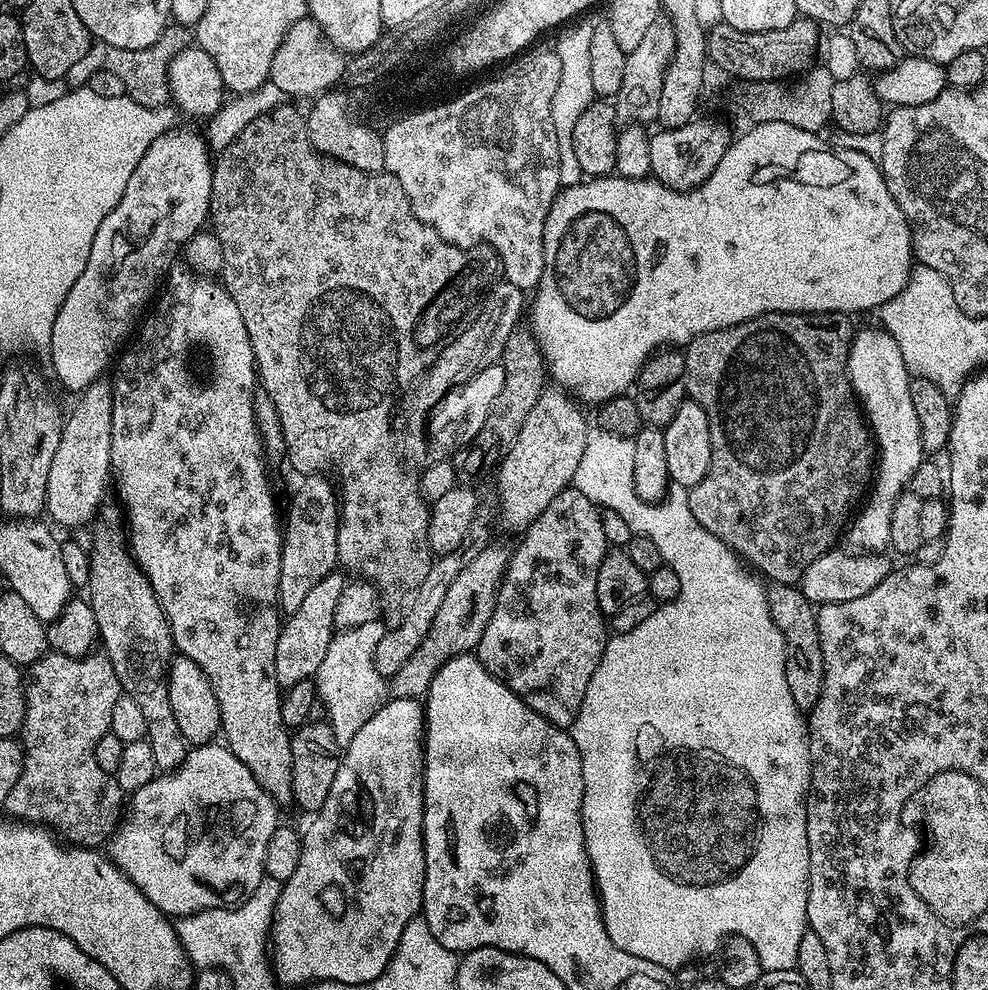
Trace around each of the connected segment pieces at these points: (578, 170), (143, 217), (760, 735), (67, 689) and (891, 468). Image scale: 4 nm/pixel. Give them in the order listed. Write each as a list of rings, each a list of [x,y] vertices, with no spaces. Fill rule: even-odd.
[[[576,22],[565,27],[559,33],[560,41],[554,44],[554,50],[562,62],[562,78],[558,78],[558,90],[554,90],[554,102],[550,102],[550,118],[554,118],[554,134],[558,134],[558,174],[564,188],[581,183],[585,179],[582,166],[578,166],[578,157],[574,154],[574,125],[577,124],[578,117],[582,115],[582,110],[586,110],[586,106],[590,106],[593,100],[597,99],[590,79],[592,24],[580,23]]]
[[[183,126],[163,132],[150,144],[146,154],[142,154],[142,162],[134,166],[134,174],[130,174],[130,182],[126,182],[126,190],[118,206],[114,206],[114,210],[102,218],[102,226],[98,226],[98,234],[94,234],[94,242],[90,246],[86,270],[78,274],[78,282],[74,282],[66,302],[62,302],[62,310],[58,310],[58,318],[54,318],[50,345],[52,368],[61,386],[69,388],[72,394],[83,392],[84,388],[105,375],[104,367],[113,363],[114,357],[121,351],[120,343],[133,335],[142,313],[153,299],[152,291],[156,283],[158,288],[162,277],[173,267],[172,259],[175,256],[177,259],[186,241],[205,227],[209,219],[213,165],[210,156],[208,160],[208,152],[210,145],[201,133],[199,136]]]
[[[599,430],[589,431],[586,438],[586,450],[582,450],[582,460],[578,462],[578,470],[574,474],[572,484],[582,495],[590,498],[592,504],[599,506],[601,509],[609,508],[610,510],[614,510],[614,514],[620,515],[627,522],[633,534],[648,536],[654,542],[654,546],[658,546],[665,565],[678,566],[680,573],[678,598],[653,607],[650,618],[646,618],[646,622],[638,622],[638,626],[634,626],[634,630],[609,635],[608,645],[604,647],[604,653],[602,654],[602,662],[598,662],[598,670],[594,670],[594,674],[590,678],[590,686],[586,686],[586,698],[582,698],[582,706],[578,710],[576,720],[572,723],[570,729],[572,741],[578,746],[578,754],[582,762],[584,797],[582,798],[580,809],[582,810],[582,822],[584,823],[584,845],[588,851],[588,857],[592,863],[592,873],[596,879],[596,891],[600,898],[600,909],[604,915],[606,934],[610,934],[610,942],[614,942],[614,946],[618,946],[623,952],[630,954],[634,958],[646,958],[646,962],[654,962],[663,968],[679,970],[684,963],[689,963],[693,959],[692,955],[688,952],[688,920],[694,920],[696,916],[704,916],[704,912],[708,912],[708,910],[712,912],[714,910],[712,906],[718,906],[718,910],[722,910],[724,906],[736,908],[736,910],[748,910],[748,912],[752,910],[752,912],[756,912],[756,918],[760,918],[760,922],[780,922],[782,924],[784,954],[795,959],[790,960],[790,968],[795,968],[796,959],[798,958],[798,942],[802,942],[802,934],[809,931],[806,902],[808,901],[808,875],[810,874],[810,846],[806,838],[806,814],[808,813],[808,797],[812,787],[812,759],[810,758],[810,746],[808,745],[808,725],[805,713],[801,712],[800,707],[794,702],[794,698],[790,698],[790,686],[786,686],[784,639],[782,638],[782,630],[778,630],[778,626],[774,626],[774,622],[772,621],[772,615],[768,609],[768,593],[765,585],[763,583],[760,585],[759,582],[761,583],[761,581],[747,567],[742,566],[739,557],[731,548],[727,548],[718,537],[710,534],[710,530],[703,528],[698,522],[698,518],[694,518],[694,514],[690,514],[687,488],[672,484],[669,487],[668,495],[659,502],[643,500],[636,493],[634,490],[634,446],[631,440],[618,438],[614,434],[606,434]]]
[[[49,650],[27,669],[22,725],[24,765],[2,806],[13,821],[47,826],[59,833],[69,845],[81,848],[96,848],[115,833],[122,819],[126,794],[118,786],[115,775],[98,766],[94,759],[94,746],[98,746],[98,738],[109,732],[110,713],[121,694],[118,674],[114,674],[108,655],[100,650],[93,650],[87,656],[67,656]]]
[[[875,327],[864,328],[861,332],[859,329],[853,335],[848,351],[848,380],[862,405],[878,449],[878,471],[874,476],[872,505],[868,512],[857,511],[846,529],[846,540],[848,536],[849,542],[853,544],[851,547],[860,554],[880,554],[889,547],[890,510],[894,510],[894,502],[911,485],[912,475],[926,458],[918,414],[910,398],[910,373],[906,362],[902,362],[902,350],[898,350],[898,342],[894,342],[894,338],[890,338],[883,327]]]

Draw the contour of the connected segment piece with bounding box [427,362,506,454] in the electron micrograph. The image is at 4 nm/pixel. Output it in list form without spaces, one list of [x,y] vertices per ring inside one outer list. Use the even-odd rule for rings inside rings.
[[[499,362],[490,364],[464,383],[452,387],[429,414],[427,437],[431,449],[440,451],[437,452],[440,454],[452,454],[448,452],[460,447],[463,449],[469,445],[485,425],[486,418],[489,417],[490,406],[498,398],[505,380],[505,368],[503,363]]]

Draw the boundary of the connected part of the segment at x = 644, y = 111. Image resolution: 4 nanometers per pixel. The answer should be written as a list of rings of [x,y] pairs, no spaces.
[[[661,16],[649,27],[641,39],[641,45],[628,52],[622,87],[614,98],[616,117],[621,123],[637,123],[644,126],[656,120],[659,97],[662,94],[662,81],[669,68],[670,58],[676,53],[676,44],[677,38],[671,20]]]

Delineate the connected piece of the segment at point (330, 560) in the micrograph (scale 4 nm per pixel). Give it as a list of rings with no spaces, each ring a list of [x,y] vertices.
[[[297,483],[290,500],[282,528],[279,594],[279,609],[288,615],[298,610],[307,592],[315,583],[335,571],[337,567],[337,526],[339,524],[339,499],[328,488],[304,488]]]

